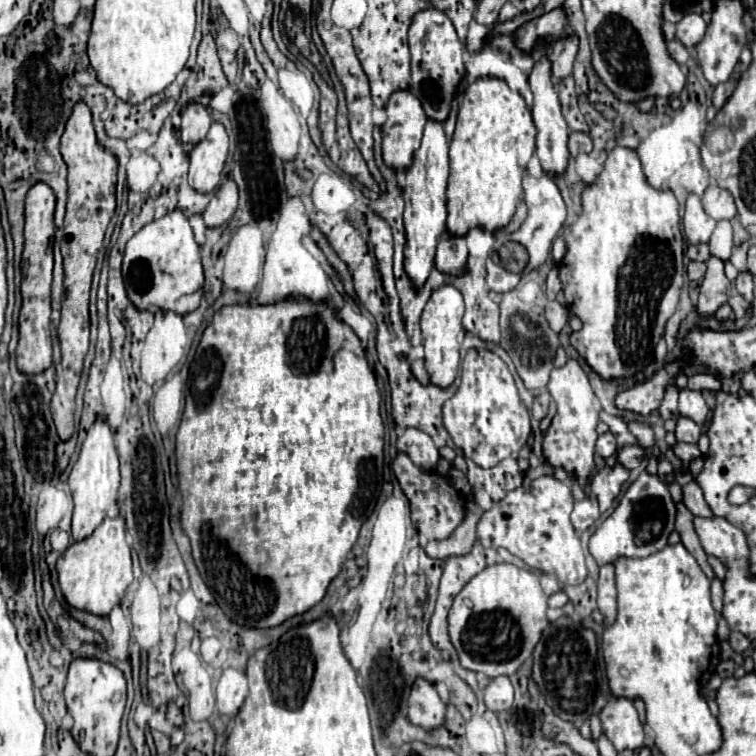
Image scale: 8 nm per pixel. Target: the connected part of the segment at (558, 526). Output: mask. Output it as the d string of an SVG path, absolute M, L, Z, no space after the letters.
M539 477L529 485L509 491L505 499L485 511L477 525L477 537L483 547L505 547L531 569L553 575L563 585L579 585L587 577L587 567L581 541L569 521L571 509L571 489L555 477Z

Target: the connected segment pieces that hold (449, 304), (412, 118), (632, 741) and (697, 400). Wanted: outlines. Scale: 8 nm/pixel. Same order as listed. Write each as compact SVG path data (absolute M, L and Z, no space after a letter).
M443 285L433 291L421 315L421 331L423 331L423 347L425 347L425 369L431 377L431 383L437 387L449 387L459 371L459 345L465 335L461 319L463 319L463 297L455 287Z
M395 91L387 103L387 121L383 133L383 161L391 169L407 169L419 149L427 117L419 99L411 91Z
M611 699L599 713L605 737L617 751L641 749L645 741L645 729L639 721L637 709L629 699Z
M681 389L681 393L679 393L679 413L683 417L691 417L691 419L695 419L695 423L703 425L707 415L709 415L709 407L705 403L703 393L691 391L691 389Z

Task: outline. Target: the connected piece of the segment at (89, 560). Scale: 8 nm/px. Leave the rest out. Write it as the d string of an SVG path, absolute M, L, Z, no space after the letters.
M121 517L105 519L91 537L75 541L57 561L59 587L65 601L99 617L107 617L115 605L121 603L129 583L133 581L131 549L125 541L125 523Z

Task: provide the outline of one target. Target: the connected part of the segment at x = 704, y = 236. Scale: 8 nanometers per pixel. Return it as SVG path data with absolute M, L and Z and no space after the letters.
M689 195L685 203L685 215L683 215L683 231L687 237L687 243L707 243L717 221L711 219L701 205L701 197Z

